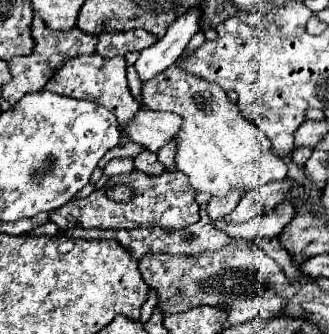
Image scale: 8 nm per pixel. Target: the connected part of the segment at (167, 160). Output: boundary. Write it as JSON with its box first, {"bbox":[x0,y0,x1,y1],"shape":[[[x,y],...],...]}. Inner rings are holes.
{"bbox":[157,142,177,168],"shape":[[[169,142],[167,146],[163,146],[163,148],[157,152],[159,162],[161,162],[165,168],[169,168],[169,166],[173,166],[173,164],[175,164],[175,154],[177,154],[175,142]]]}

